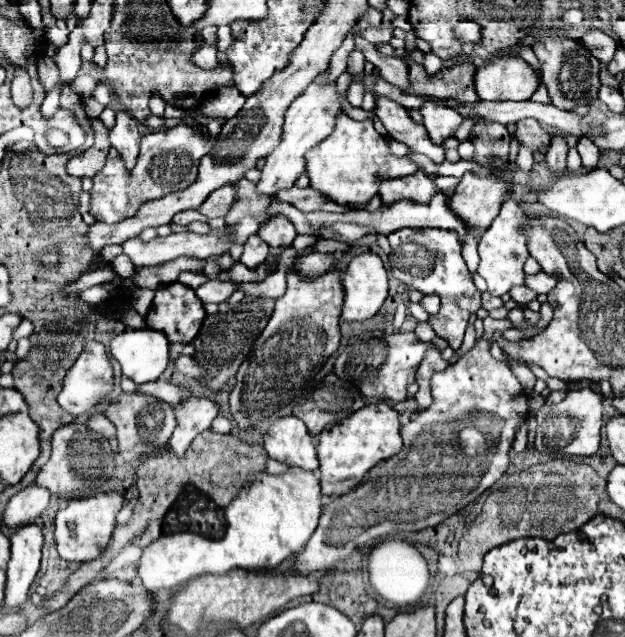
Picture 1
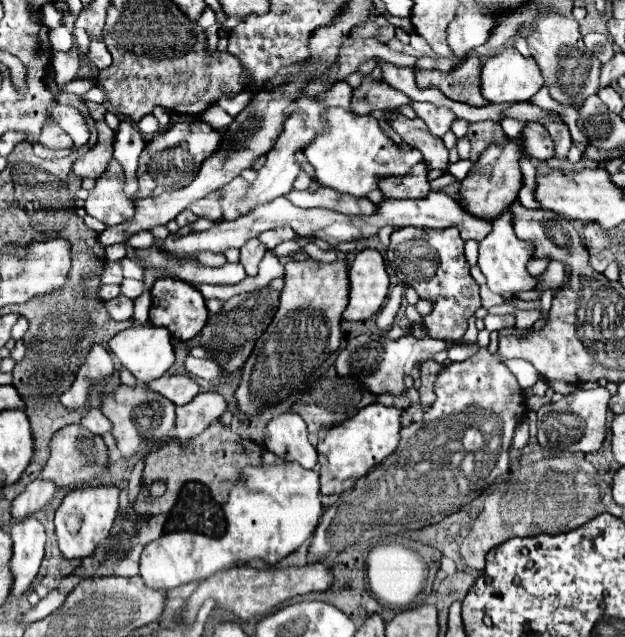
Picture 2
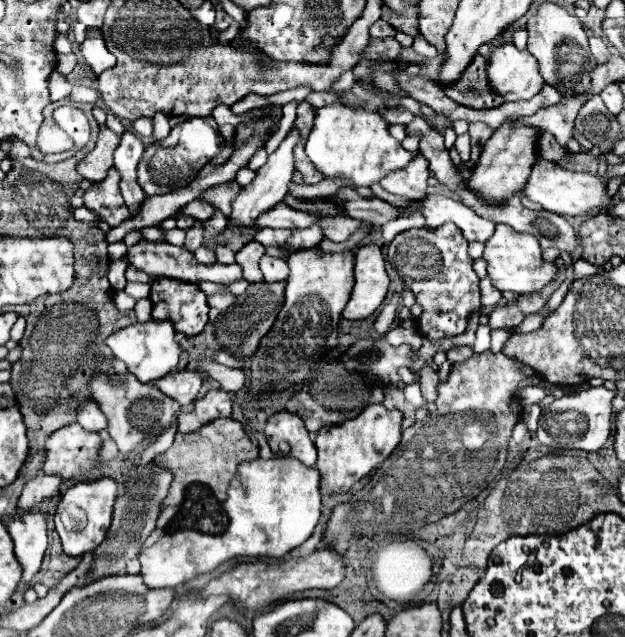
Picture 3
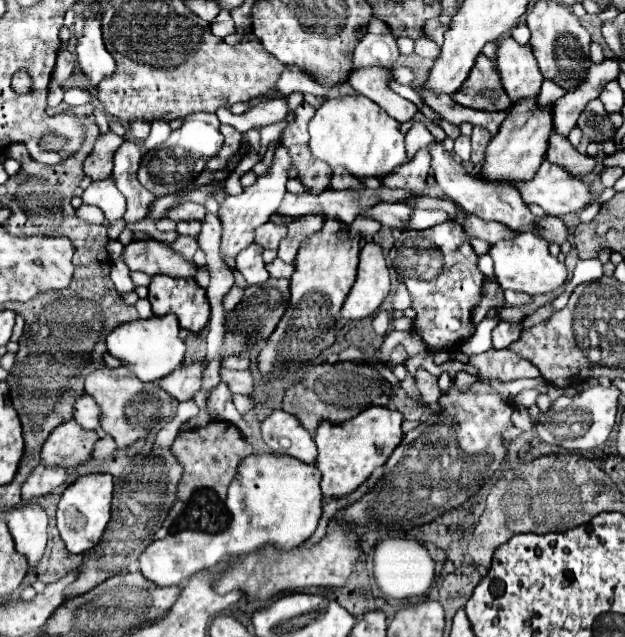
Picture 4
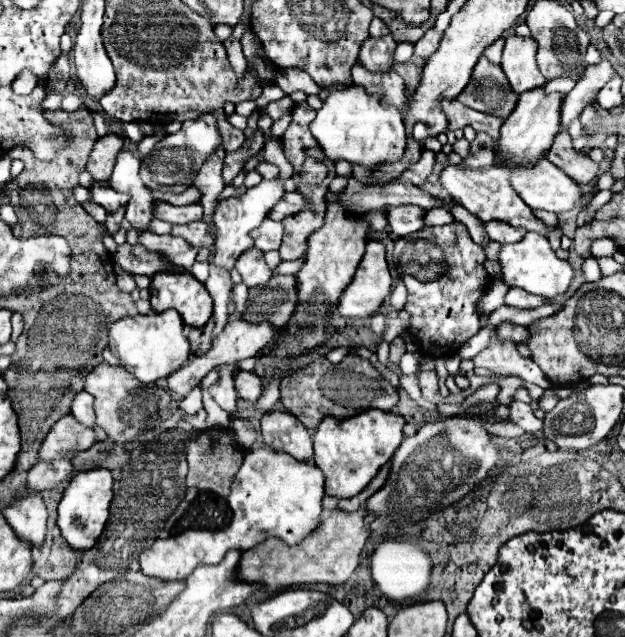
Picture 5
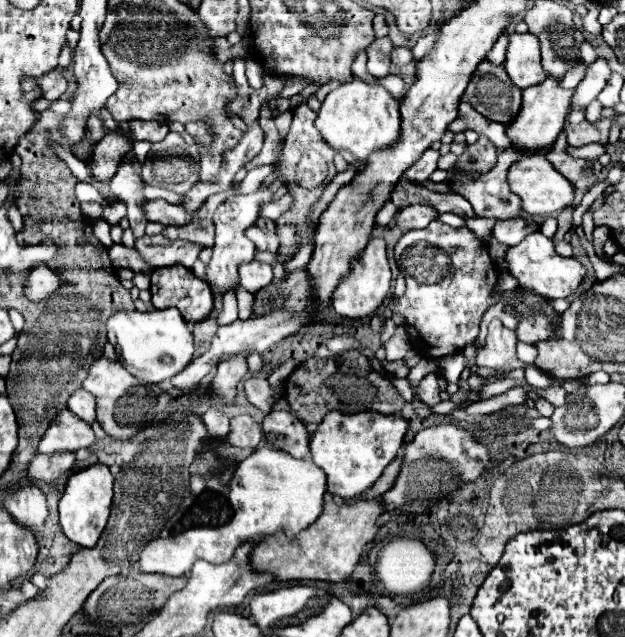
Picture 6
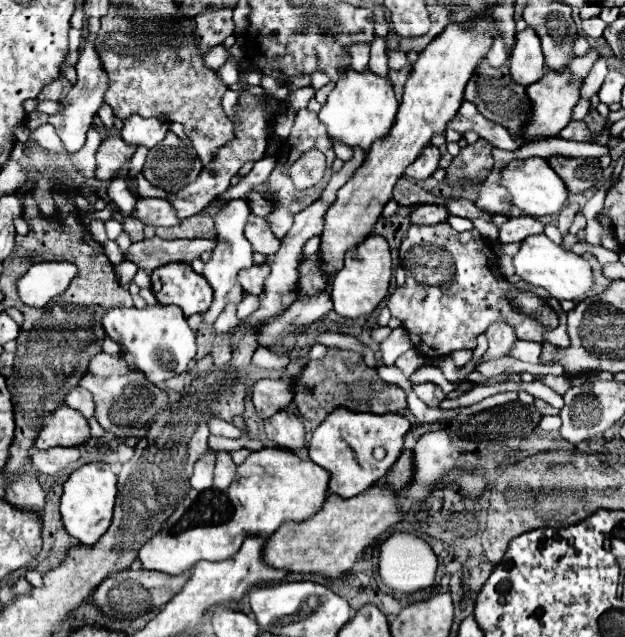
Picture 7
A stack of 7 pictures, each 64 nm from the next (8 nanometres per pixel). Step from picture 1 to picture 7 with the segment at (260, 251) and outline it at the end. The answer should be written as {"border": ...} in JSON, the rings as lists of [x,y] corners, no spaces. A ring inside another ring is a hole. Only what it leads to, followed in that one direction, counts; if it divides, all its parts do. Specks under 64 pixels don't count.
{"border":[[[254,264],[252,268],[242,270],[242,272],[238,274],[238,280],[240,280],[244,292],[260,296],[262,290],[264,290],[264,280],[266,280],[268,272],[270,272],[270,270],[268,270],[268,264],[260,264],[260,266]]]}

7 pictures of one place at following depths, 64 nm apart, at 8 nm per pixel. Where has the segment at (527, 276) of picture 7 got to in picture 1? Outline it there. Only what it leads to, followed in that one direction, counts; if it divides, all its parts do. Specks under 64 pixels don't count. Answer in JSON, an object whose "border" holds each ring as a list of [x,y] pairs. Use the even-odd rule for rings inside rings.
{"border":[[[506,200],[502,204],[502,210],[498,214],[498,218],[492,222],[492,226],[484,232],[480,244],[478,244],[478,252],[480,252],[480,264],[478,264],[478,274],[488,282],[488,292],[494,296],[502,296],[506,292],[510,292],[510,288],[514,286],[524,286],[524,262],[530,256],[528,248],[526,248],[526,236],[518,230],[520,226],[524,226],[526,216],[520,208],[520,204],[516,200]]]}

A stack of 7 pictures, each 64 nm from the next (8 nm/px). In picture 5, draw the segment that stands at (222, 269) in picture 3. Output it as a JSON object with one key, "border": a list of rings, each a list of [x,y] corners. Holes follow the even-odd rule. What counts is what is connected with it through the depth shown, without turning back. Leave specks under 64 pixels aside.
{"border":[[[122,244],[116,248],[116,252],[112,254],[114,262],[118,266],[122,266],[126,272],[130,274],[144,274],[144,276],[154,276],[158,270],[168,270],[172,268],[168,262],[164,262],[158,254],[148,252],[144,246],[136,244]]]}

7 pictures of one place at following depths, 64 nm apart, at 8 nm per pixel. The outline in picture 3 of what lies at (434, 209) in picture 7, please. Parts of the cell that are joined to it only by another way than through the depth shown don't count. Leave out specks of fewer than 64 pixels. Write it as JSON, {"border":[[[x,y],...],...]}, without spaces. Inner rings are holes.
{"border":[[[344,188],[334,196],[336,202],[344,204],[350,218],[370,222],[374,226],[384,226],[386,222],[398,218],[396,206],[380,200],[380,198],[362,198],[352,188]]]}

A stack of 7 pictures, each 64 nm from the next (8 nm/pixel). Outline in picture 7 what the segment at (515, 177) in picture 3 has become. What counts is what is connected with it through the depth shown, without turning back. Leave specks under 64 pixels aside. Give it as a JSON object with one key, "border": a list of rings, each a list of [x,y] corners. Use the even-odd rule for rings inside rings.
{"border":[[[564,68],[560,72],[546,70],[546,74],[532,86],[526,88],[530,100],[532,100],[532,116],[528,126],[524,126],[524,138],[526,140],[538,140],[538,138],[550,138],[558,136],[560,130],[572,120],[572,108],[580,100],[580,84],[582,80],[572,80],[570,68]]]}

